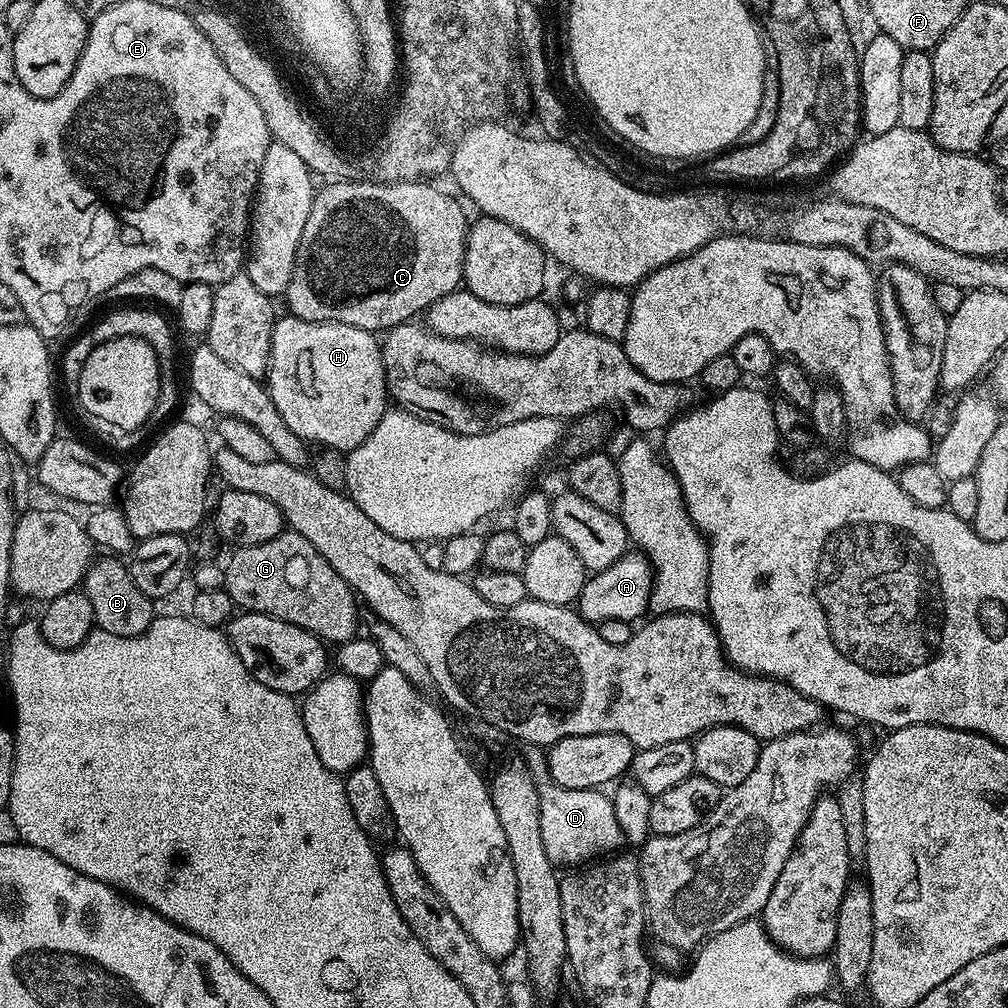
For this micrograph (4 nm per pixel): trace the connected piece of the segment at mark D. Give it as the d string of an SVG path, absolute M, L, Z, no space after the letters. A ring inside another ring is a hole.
M525 745L523 750L523 762L538 790L542 844L552 864L558 868L574 868L615 853L619 849L616 847L625 843L625 838L618 826L618 817L614 815L611 795L603 796L603 791L599 789L570 790L568 787L559 787L550 778L545 749L541 745Z

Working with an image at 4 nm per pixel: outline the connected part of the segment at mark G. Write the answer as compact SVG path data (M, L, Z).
M291 530L279 532L270 542L262 542L258 546L237 547L236 552L226 560L224 570L224 591L230 594L233 605L246 612L257 612L278 618L282 622L290 622L294 626L302 626L307 632L319 636L321 640L332 646L345 644L347 640L357 639L360 628L360 612L356 609L358 597L352 587L302 538L302 534Z

